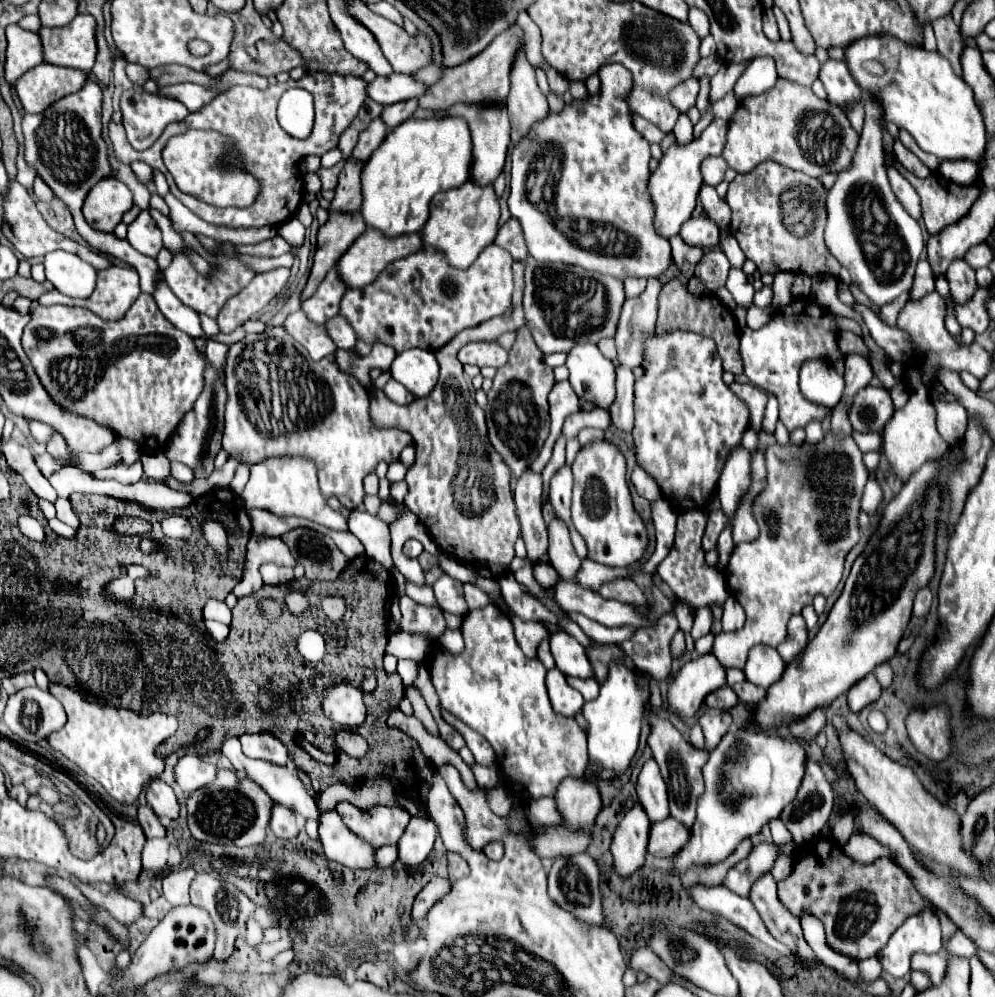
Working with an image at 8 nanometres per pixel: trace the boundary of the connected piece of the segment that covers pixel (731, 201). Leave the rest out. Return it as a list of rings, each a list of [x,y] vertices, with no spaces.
[[[761,162],[753,172],[737,174],[735,180],[729,184],[727,192],[727,204],[731,208],[731,234],[739,242],[745,258],[753,260],[757,264],[759,272],[789,272],[789,274],[805,274],[805,276],[831,276],[839,278],[841,264],[829,256],[829,250],[823,242],[823,230],[825,230],[825,188],[817,178],[805,176],[803,172],[793,172],[791,168],[785,168],[775,162]]]

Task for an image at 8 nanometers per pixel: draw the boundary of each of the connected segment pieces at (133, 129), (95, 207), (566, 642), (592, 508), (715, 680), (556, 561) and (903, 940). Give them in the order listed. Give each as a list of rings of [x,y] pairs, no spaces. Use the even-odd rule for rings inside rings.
[[[125,92],[121,96],[121,112],[127,140],[135,150],[149,148],[167,124],[181,122],[189,114],[179,100],[147,92]]]
[[[107,178],[91,188],[83,204],[83,214],[91,228],[99,232],[113,232],[131,206],[131,190],[121,180]]]
[[[557,630],[551,634],[551,654],[555,658],[557,668],[565,676],[573,676],[581,680],[595,678],[595,672],[587,658],[587,650],[567,632]]]
[[[607,440],[593,442],[579,450],[571,468],[575,480],[571,524],[587,544],[587,558],[611,568],[639,562],[647,550],[647,528],[631,502],[623,454]]]
[[[713,654],[697,656],[683,664],[683,668],[675,674],[667,690],[667,702],[671,714],[681,718],[683,722],[693,718],[705,696],[725,686],[725,668],[713,660]]]
[[[553,518],[547,524],[549,530],[549,564],[563,576],[573,578],[581,566],[581,560],[577,558],[571,536],[569,536],[569,524],[563,520]]]
[[[923,910],[903,922],[891,936],[887,946],[877,954],[883,970],[901,978],[909,974],[909,962],[915,952],[937,953],[942,947],[939,916],[933,910]]]

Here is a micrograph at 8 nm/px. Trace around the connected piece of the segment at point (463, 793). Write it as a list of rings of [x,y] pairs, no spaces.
[[[441,766],[441,776],[445,776],[449,790],[465,812],[465,842],[473,850],[481,850],[485,844],[501,840],[505,836],[507,818],[497,818],[493,814],[487,804],[487,790],[469,790],[455,766]]]

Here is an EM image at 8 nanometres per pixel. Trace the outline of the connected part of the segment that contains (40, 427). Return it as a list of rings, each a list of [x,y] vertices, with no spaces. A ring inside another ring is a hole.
[[[29,422],[29,430],[37,442],[47,442],[53,436],[53,428],[47,428],[47,424],[41,422]]]

